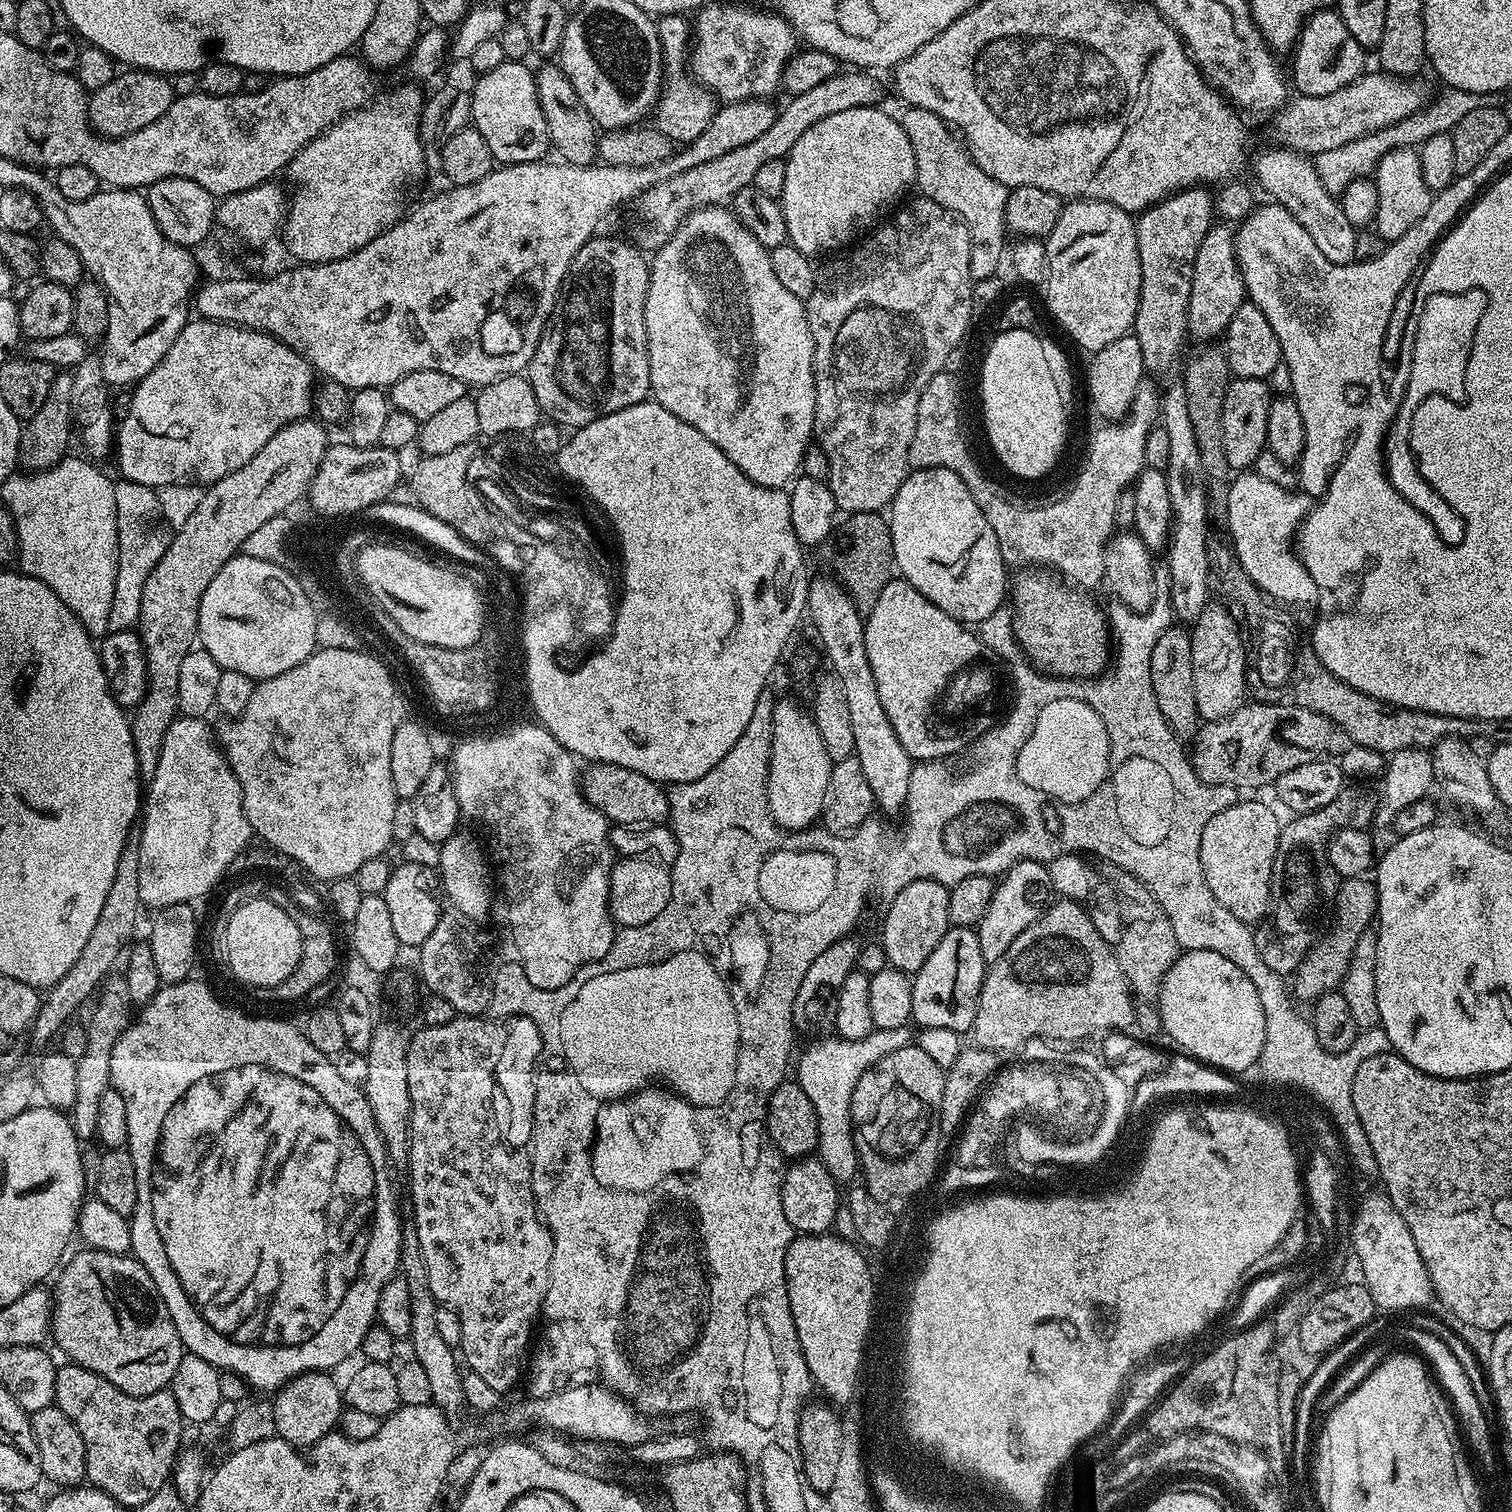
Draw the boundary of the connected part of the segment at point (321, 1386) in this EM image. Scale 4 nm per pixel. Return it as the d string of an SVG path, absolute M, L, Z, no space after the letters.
M304 1372L300 1376L293 1376L290 1383L275 1393L271 1405L279 1439L297 1450L312 1450L318 1441L337 1431L340 1413L346 1405L341 1385L336 1385L330 1377L328 1372Z

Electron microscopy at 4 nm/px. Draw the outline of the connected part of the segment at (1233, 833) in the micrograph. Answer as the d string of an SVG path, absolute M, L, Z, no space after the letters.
M1237 799L1235 804L1226 806L1210 822L1206 822L1206 830L1202 830L1202 846L1200 857L1202 858L1202 874L1206 874L1206 886L1210 886L1210 894L1234 914L1234 918L1241 920L1243 924L1256 926L1269 915L1272 902L1272 871L1274 870L1274 858L1278 854L1278 842L1280 841L1280 829L1282 820L1276 817L1276 812L1268 804L1260 800Z

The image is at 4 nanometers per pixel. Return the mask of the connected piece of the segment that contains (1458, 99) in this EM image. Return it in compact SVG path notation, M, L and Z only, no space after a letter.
M1449 87L1442 91L1444 92L1438 100L1427 103L1425 108L1399 120L1398 123L1380 131L1371 132L1370 135L1364 135L1344 146L1338 146L1335 150L1320 152L1313 159L1313 164L1328 192L1338 196L1350 182L1373 175L1378 162L1390 150L1417 147L1423 144L1426 138L1433 137L1434 134L1449 133L1453 126L1457 125L1466 114L1470 114L1471 110L1499 107L1502 102L1500 101L1501 95L1496 92L1468 92Z

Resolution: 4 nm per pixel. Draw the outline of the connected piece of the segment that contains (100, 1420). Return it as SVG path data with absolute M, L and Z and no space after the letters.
M64 1362L57 1367L54 1378L54 1404L78 1426L78 1434L82 1434L82 1442L86 1446L87 1483L94 1488L101 1488L110 1494L119 1504L125 1504L129 1510L139 1510L158 1490L169 1483L175 1466L176 1457L182 1451L180 1439L184 1436L186 1421L178 1410L178 1402L174 1402L174 1394L170 1390L131 1396L118 1386L114 1386L106 1378L86 1370L71 1362Z

